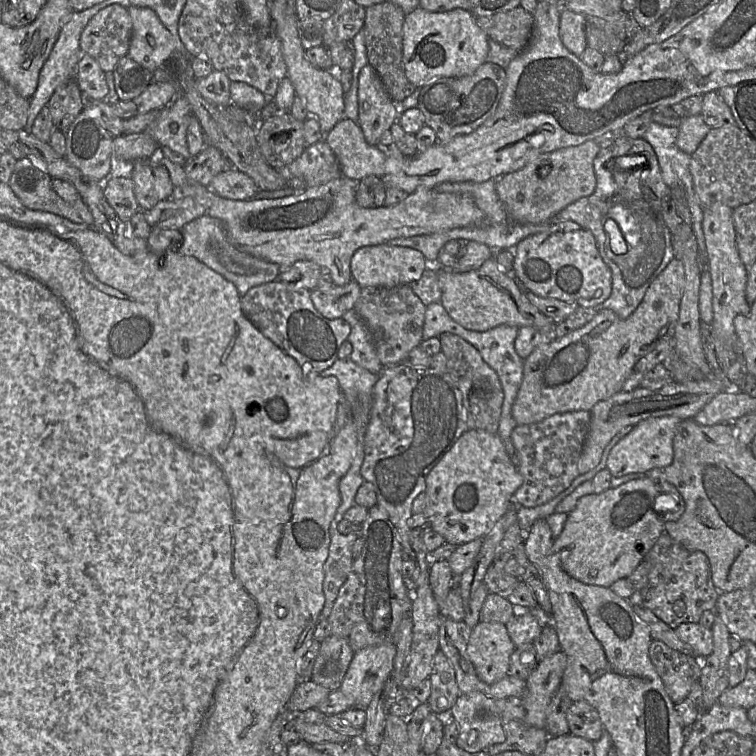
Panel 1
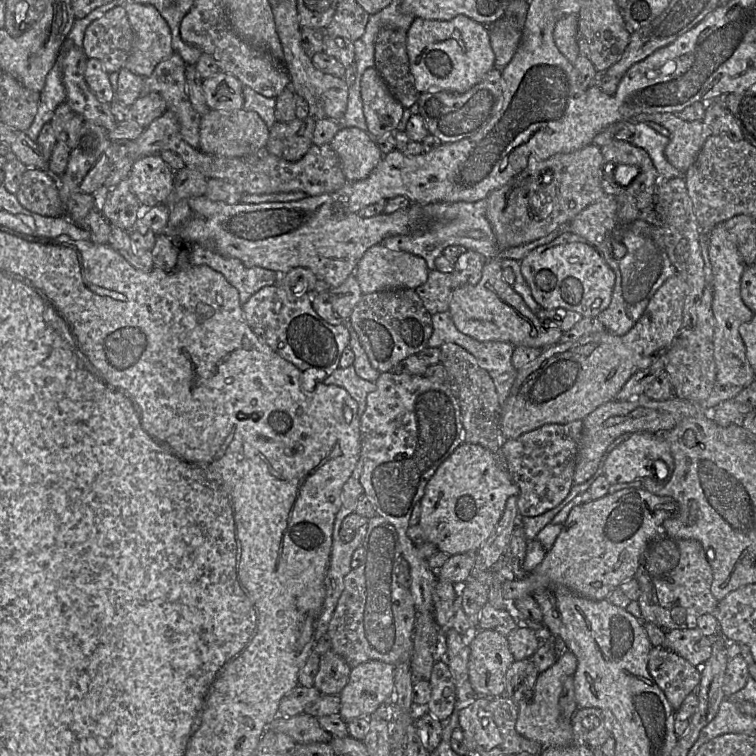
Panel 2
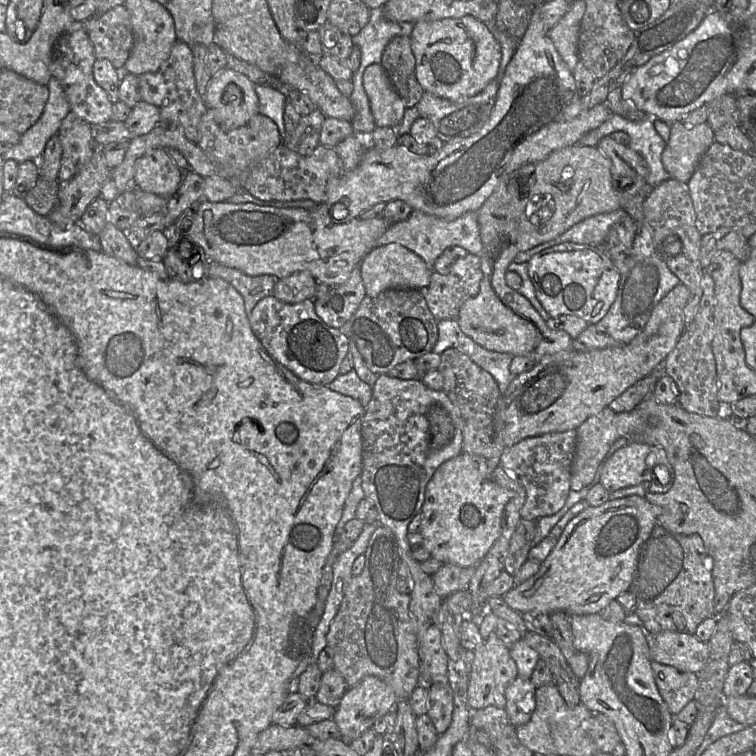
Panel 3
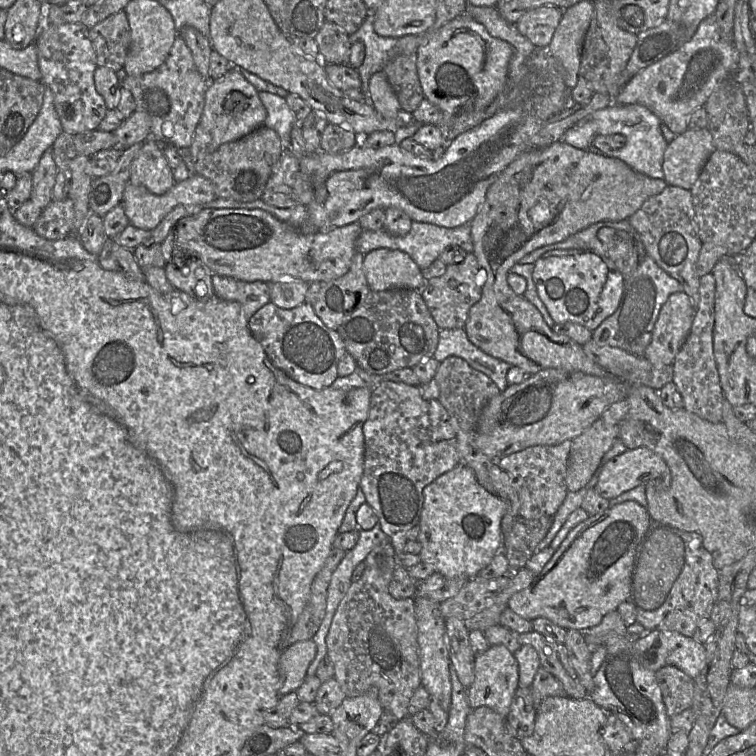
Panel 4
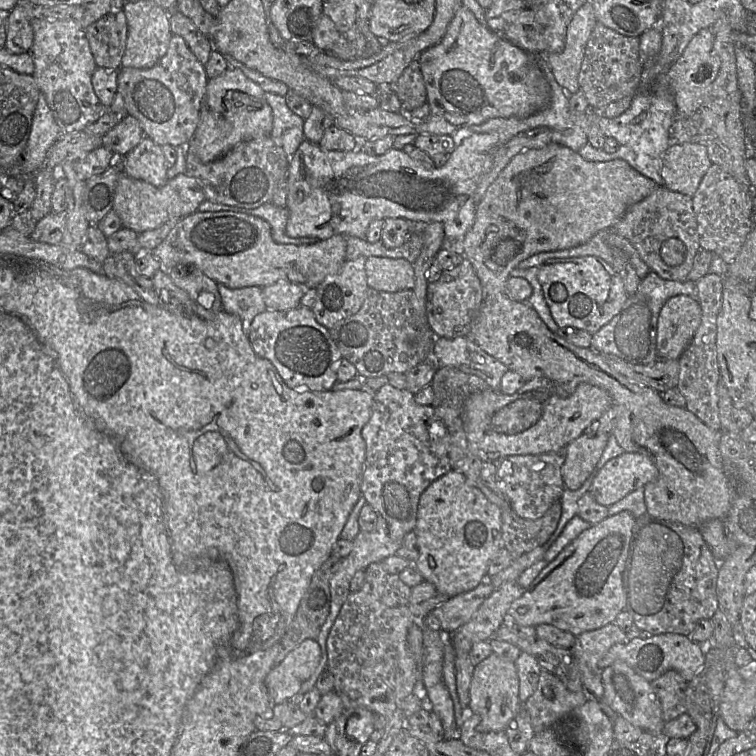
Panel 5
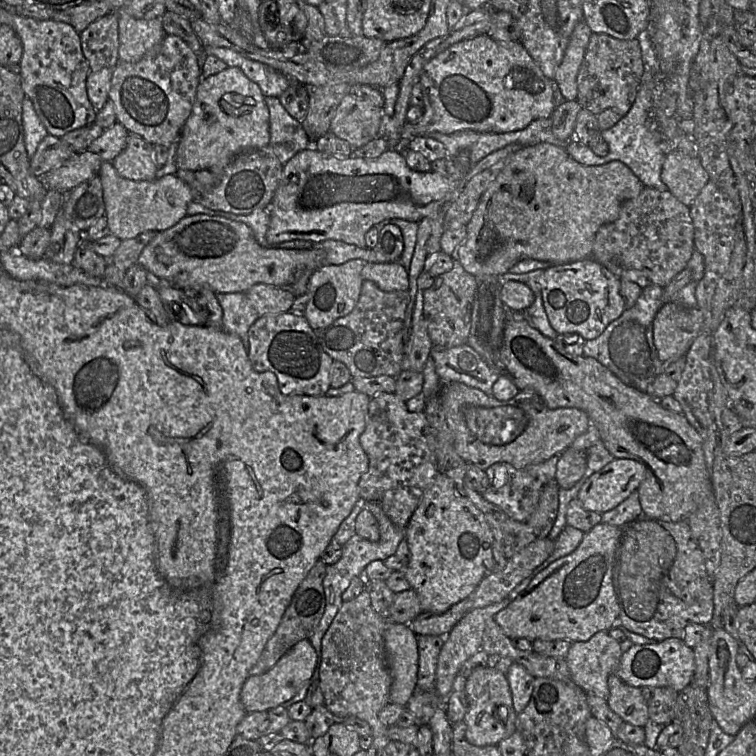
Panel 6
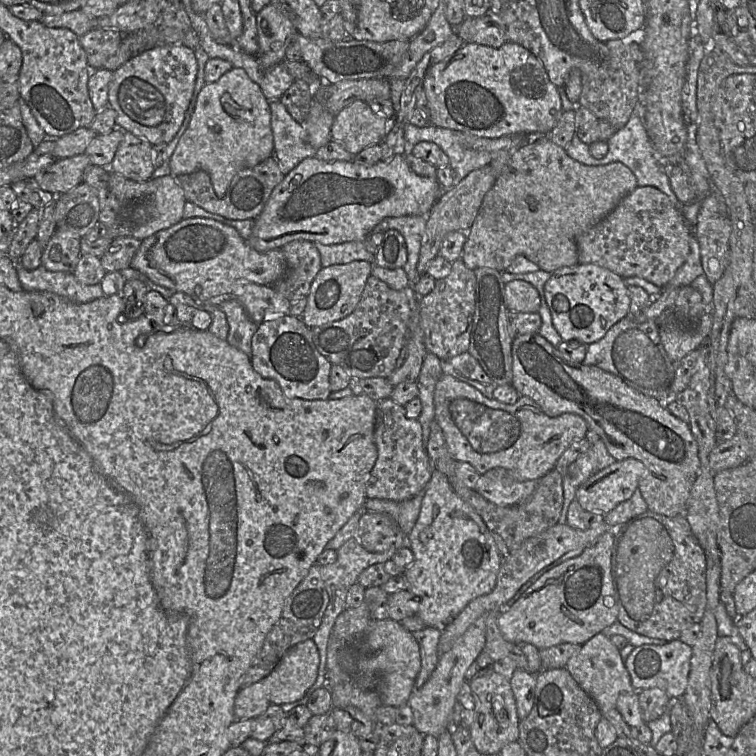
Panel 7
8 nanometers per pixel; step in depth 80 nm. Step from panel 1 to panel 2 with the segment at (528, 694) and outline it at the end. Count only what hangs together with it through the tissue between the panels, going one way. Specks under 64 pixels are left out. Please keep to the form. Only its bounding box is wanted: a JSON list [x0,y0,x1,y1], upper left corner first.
[516,650,577,747]

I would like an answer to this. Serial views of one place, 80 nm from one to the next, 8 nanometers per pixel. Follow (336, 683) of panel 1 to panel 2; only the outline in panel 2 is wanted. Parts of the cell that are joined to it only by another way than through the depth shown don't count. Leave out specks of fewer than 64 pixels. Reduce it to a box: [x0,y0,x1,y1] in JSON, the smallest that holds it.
[314,649,351,695]

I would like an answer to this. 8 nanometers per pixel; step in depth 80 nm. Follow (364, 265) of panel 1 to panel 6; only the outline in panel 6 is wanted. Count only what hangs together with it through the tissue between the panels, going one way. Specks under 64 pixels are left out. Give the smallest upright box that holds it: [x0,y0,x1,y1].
[361,261,409,292]

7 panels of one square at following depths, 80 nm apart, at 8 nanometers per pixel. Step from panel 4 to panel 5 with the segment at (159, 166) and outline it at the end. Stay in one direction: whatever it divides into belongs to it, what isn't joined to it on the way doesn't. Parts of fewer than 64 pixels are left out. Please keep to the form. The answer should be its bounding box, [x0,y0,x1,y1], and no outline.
[120,137,168,187]

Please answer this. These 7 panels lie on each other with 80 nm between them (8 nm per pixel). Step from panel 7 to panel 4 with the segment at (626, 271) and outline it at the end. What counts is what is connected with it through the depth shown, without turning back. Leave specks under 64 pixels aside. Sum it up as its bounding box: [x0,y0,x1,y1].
[628,185,703,310]

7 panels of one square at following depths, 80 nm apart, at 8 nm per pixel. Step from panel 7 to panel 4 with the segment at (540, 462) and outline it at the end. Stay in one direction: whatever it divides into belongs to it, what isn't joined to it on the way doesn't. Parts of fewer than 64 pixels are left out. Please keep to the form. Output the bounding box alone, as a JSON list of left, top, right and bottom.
[477,368,629,462]

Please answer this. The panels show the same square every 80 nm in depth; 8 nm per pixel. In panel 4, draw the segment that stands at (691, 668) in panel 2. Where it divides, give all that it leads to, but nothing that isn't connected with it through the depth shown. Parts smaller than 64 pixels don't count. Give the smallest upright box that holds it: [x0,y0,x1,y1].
[655,666,694,718]

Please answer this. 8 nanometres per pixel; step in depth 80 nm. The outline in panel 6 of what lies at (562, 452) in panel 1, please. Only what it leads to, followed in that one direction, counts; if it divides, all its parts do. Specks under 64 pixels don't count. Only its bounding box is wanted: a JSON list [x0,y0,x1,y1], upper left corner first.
[482,456,558,521]

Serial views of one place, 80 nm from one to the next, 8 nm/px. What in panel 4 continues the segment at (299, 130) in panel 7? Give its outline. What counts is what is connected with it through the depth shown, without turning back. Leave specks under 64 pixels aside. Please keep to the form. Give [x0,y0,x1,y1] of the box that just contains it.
[258,91,298,149]

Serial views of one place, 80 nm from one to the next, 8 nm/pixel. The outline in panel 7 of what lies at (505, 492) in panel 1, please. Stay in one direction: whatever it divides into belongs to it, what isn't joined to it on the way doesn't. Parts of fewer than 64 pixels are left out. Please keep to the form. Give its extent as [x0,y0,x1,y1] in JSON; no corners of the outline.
[404,469,500,630]

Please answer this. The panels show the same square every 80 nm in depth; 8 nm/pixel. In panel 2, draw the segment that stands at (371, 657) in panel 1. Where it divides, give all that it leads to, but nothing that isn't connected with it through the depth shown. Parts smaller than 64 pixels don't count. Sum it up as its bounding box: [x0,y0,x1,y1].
[339,660,395,722]

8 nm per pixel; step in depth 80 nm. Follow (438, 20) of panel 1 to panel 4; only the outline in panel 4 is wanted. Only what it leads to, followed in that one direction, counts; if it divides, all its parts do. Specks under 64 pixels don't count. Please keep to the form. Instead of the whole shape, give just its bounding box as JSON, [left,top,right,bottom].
[417,14,512,114]

